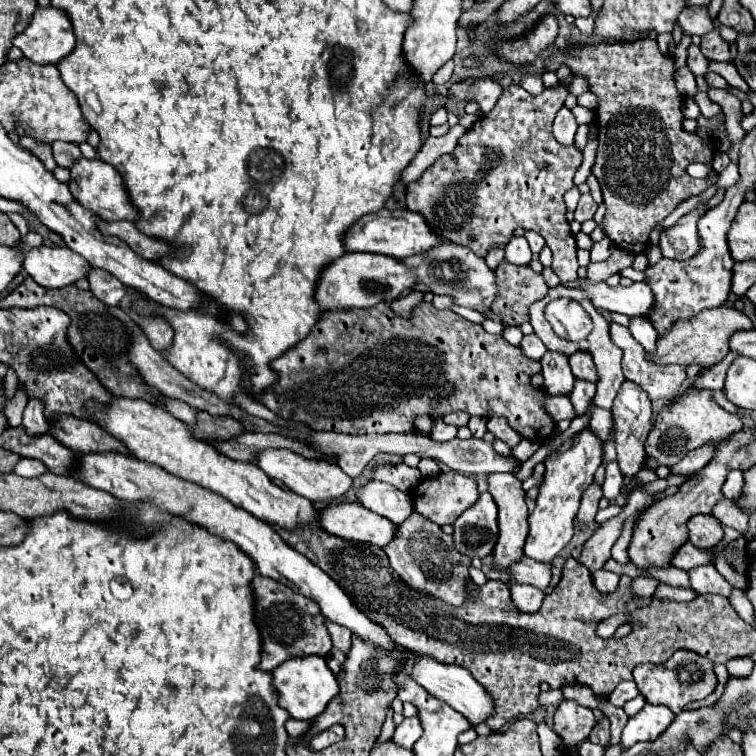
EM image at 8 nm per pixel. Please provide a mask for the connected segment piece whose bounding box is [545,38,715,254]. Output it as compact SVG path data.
M641 38L633 42L567 46L565 50L559 50L545 62L545 70L555 72L559 70L561 64L567 64L573 76L587 78L589 92L593 92L599 98L599 108L597 108L599 148L591 172L599 180L603 202L607 206L607 212L603 216L605 236L617 248L625 248L633 254L641 254L649 244L651 230L661 220L665 220L683 200L701 194L715 182L715 176L697 180L687 174L687 166L691 162L711 162L715 154L715 144L713 140L703 140L697 134L683 130L681 126L683 96L675 88L675 80L673 80L675 64L673 58L667 58L659 52L655 40Z

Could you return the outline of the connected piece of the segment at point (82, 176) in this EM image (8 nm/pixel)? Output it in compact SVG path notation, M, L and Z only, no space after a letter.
M81 158L79 162L75 162L75 166L71 168L71 180L68 182L68 186L71 193L83 206L87 206L89 210L93 210L95 214L99 214L103 220L111 222L111 220L129 220L129 222L135 222L139 218L139 212L137 208L133 206L127 190L125 190L125 184L123 184L123 178L119 176L119 172L103 162L103 160L87 160L87 158Z

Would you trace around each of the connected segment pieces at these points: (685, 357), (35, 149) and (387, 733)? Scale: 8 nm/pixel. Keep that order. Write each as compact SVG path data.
M721 306L721 308L703 310L701 314L689 318L689 320L675 322L671 330L659 334L657 336L657 350L653 354L647 352L647 360L655 362L659 366L699 364L701 368L711 368L727 356L727 352L729 352L729 334L733 334L737 330L749 330L749 328L753 328L751 320L735 308Z
M23 136L21 140L21 146L23 148L27 148L27 150L31 150L43 164L45 164L45 168L47 170L53 170L57 164L55 164L55 160L53 160L53 154L51 154L51 144L45 144L45 142L37 142L37 140L33 140L33 138L29 138L29 136Z
M390 706L389 710L387 712L387 718L385 719L385 722L383 724L383 728L381 729L381 734L377 738L377 740L374 744L375 746L388 740L392 736L392 734L396 728L396 725L393 722L393 714L394 714L394 710Z

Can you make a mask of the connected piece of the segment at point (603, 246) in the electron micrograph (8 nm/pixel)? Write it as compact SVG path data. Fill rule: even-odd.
M603 238L601 242L593 244L593 248L591 248L591 262L599 262L599 260L609 258L611 250L613 250L613 244L609 244L609 240Z

